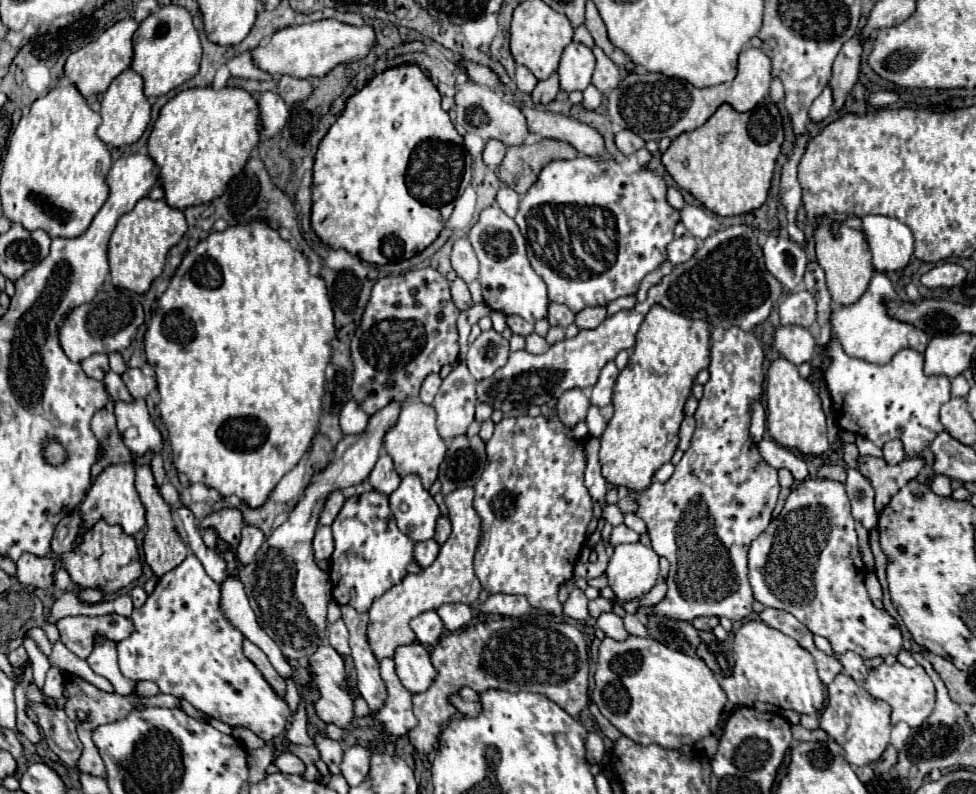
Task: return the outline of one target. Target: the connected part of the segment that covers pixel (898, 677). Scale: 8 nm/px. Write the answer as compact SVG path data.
M895 662L893 666L881 664L879 668L875 668L875 670L869 672L869 678L865 680L863 686L865 686L865 690L871 696L881 698L883 702L887 702L891 706L891 724L905 722L911 728L917 728L917 726L921 726L927 720L927 716L931 714L933 704L935 704L933 682L931 682L931 678L927 676L927 672L921 666L905 668L899 662Z

